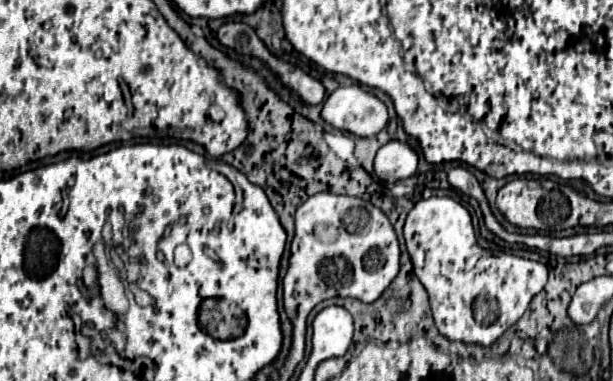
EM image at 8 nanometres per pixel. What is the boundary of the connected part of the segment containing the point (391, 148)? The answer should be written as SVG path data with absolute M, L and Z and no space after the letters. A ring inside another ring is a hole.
M391 140L379 148L373 170L381 182L397 182L417 172L417 154L407 144Z

